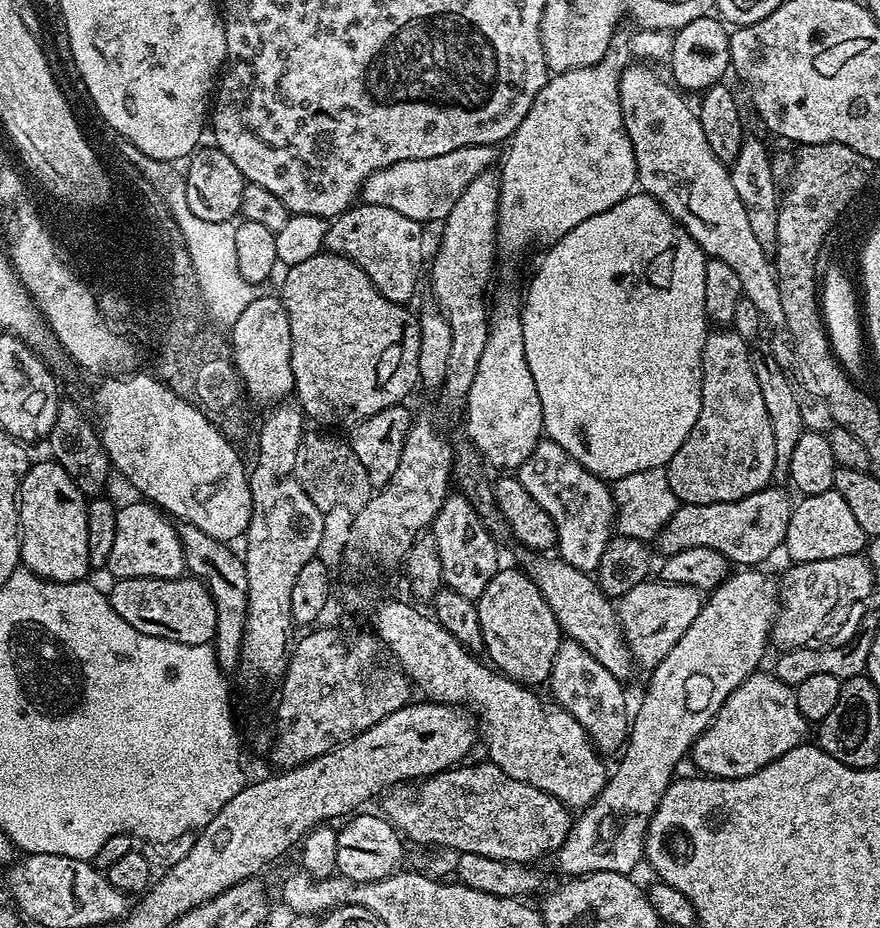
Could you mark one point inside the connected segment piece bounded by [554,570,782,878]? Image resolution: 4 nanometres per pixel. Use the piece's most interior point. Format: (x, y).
(725, 644)

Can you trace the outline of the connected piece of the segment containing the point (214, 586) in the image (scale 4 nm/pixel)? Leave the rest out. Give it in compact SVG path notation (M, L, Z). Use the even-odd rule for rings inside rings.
M181 523L178 528L180 540L184 543L184 562L187 571L195 579L202 581L208 587L208 592L214 598L216 607L216 660L221 669L237 667L240 664L240 647L244 641L246 618L248 617L248 579L243 555L236 552L218 538L210 538L198 526Z

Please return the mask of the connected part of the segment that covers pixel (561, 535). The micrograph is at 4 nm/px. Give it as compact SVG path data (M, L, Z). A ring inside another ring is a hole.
M547 438L541 439L540 445L518 469L518 479L530 490L530 498L550 514L556 527L559 559L583 572L595 573L614 535L616 503L611 487Z

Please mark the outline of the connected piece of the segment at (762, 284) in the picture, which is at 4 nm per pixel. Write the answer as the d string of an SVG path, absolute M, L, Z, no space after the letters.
M632 62L624 69L624 72L620 76L620 105L622 106L622 118L624 119L624 125L626 126L626 134L630 138L632 143L632 149L636 155L636 178L639 187L643 191L647 192L649 196L652 196L657 200L663 208L666 209L676 221L685 228L690 234L690 238L694 238L694 242L698 242L698 246L704 251L705 257L721 259L722 262L726 262L726 265L730 266L734 270L734 274L738 274L738 282L742 282L743 296L750 298L750 302L754 302L755 308L758 309L761 321L765 325L768 324L772 328L778 328L778 330L784 328L786 322L786 314L782 310L782 294L780 293L780 283L776 277L776 269L773 261L764 253L764 244L756 237L756 228L754 225L753 217L746 214L746 206L742 202L742 198L738 194L738 190L734 190L734 182L732 181L732 173L729 165L723 164L718 158L714 156L714 150L710 150L710 142L706 142L706 130L702 130L702 122L700 121L697 109L692 108L683 100L681 93L677 91L675 87L667 79L659 80L654 73L651 72L651 67L645 66L640 62Z

